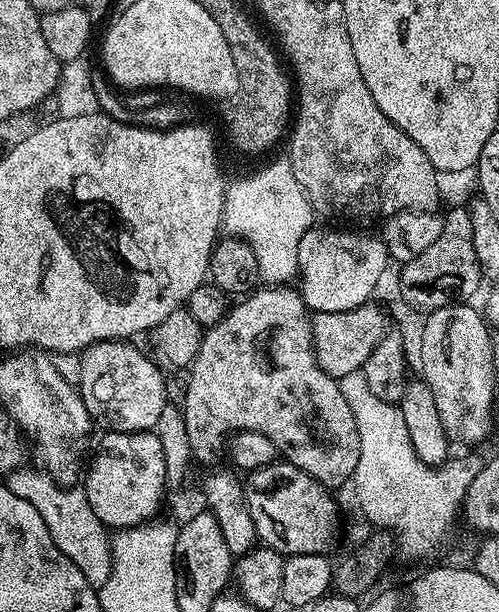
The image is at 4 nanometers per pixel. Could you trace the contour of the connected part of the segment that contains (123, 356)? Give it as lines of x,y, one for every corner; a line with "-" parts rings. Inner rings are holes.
128,339
123,341
99,341
80,353
80,358
82,359
82,379
80,380
78,386
80,397
86,403
86,411
88,414
99,422
99,424
101,421
102,424
108,425
104,427
107,427
113,433
147,433
155,430
157,428
156,424
158,424
160,421
160,416
162,416
164,413
164,408
166,408
168,405
167,399
164,398
164,377
162,374
160,374
161,366
157,364
157,362
153,360
151,356
146,355
146,353
144,357
143,351
140,349
135,349
135,347
132,345
135,344

